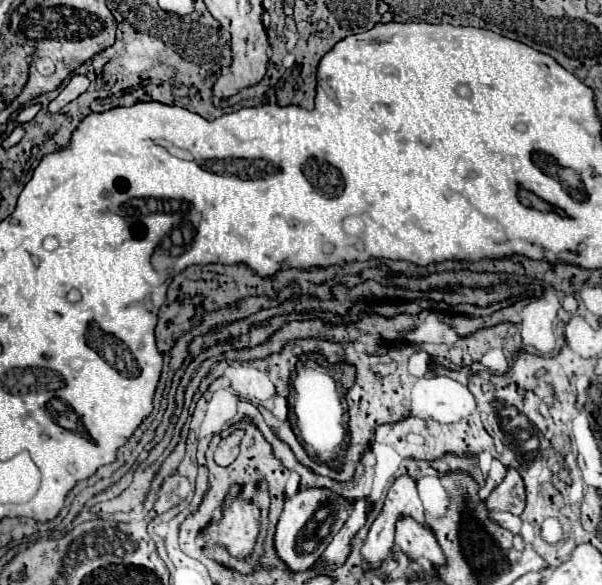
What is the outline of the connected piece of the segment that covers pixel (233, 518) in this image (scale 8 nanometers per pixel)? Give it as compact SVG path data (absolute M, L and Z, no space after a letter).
M236 496L230 506L222 508L222 516L214 520L212 530L206 532L206 538L226 546L232 556L246 558L258 536L258 518L260 510L252 502L244 502Z

